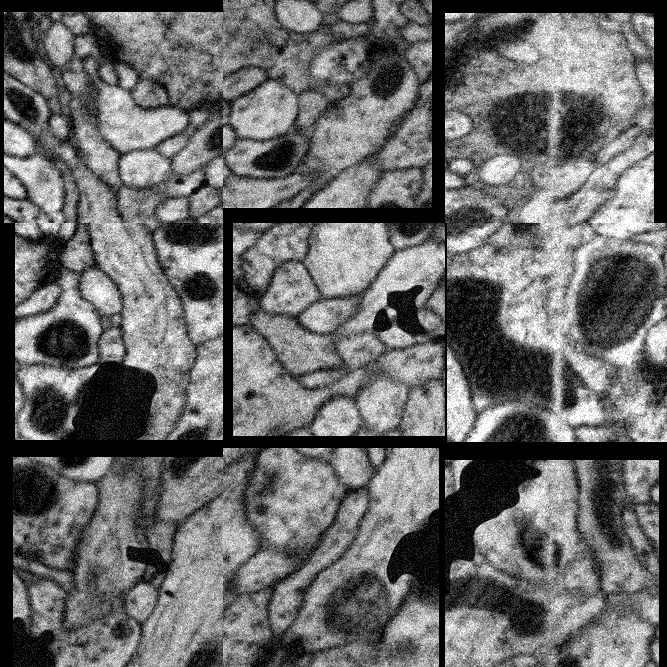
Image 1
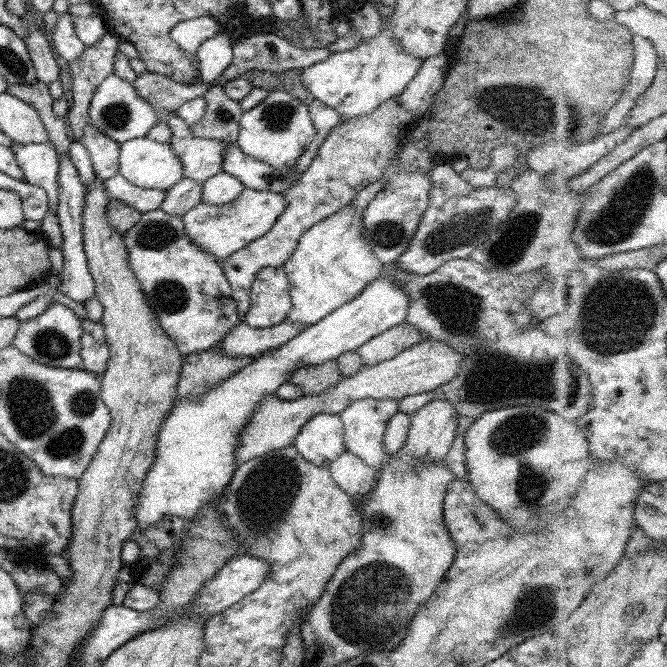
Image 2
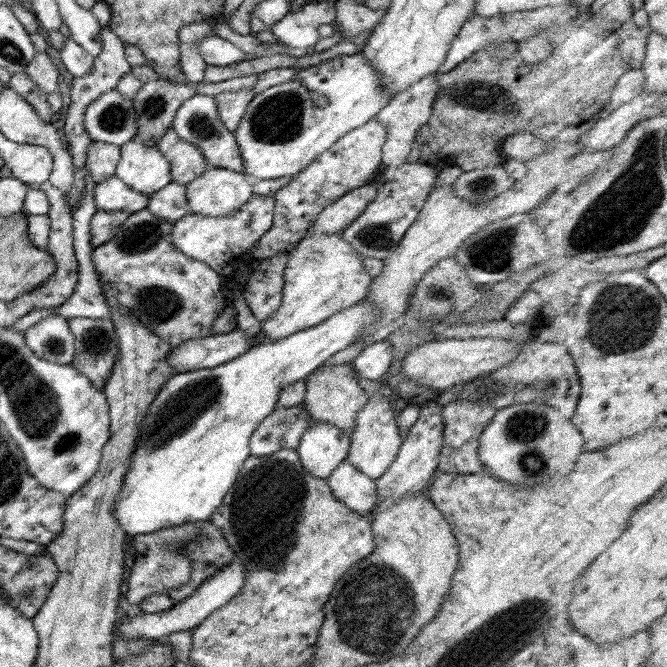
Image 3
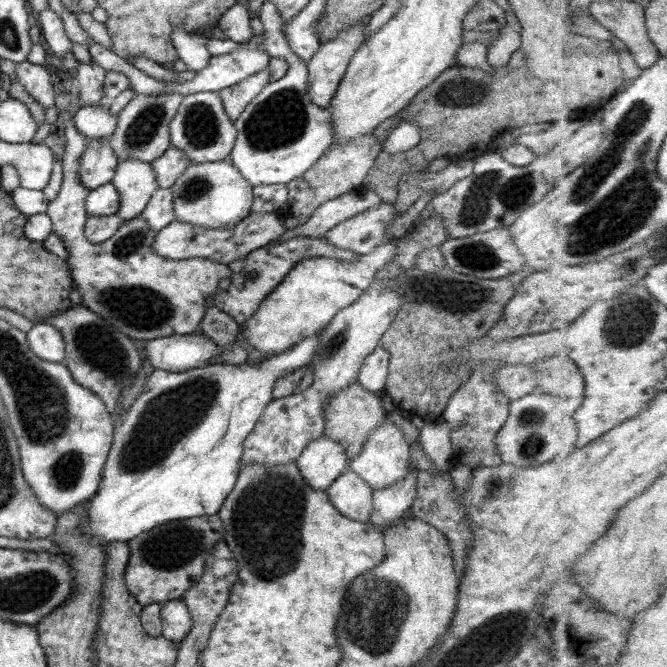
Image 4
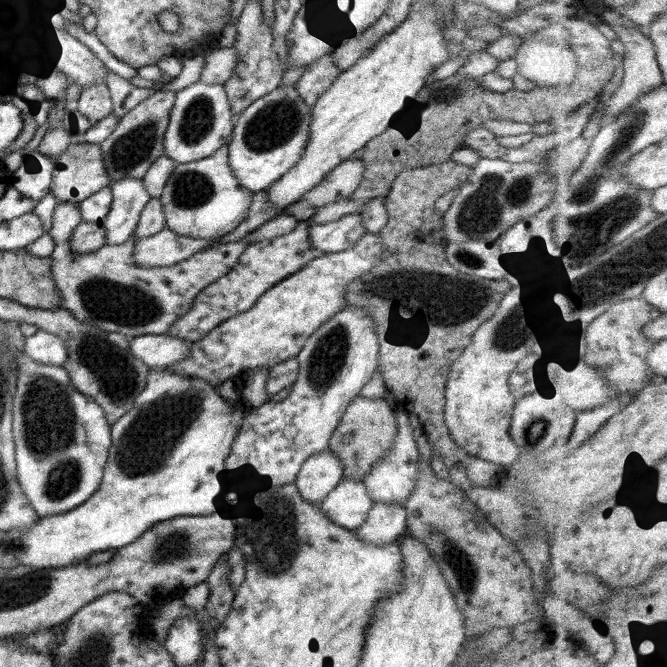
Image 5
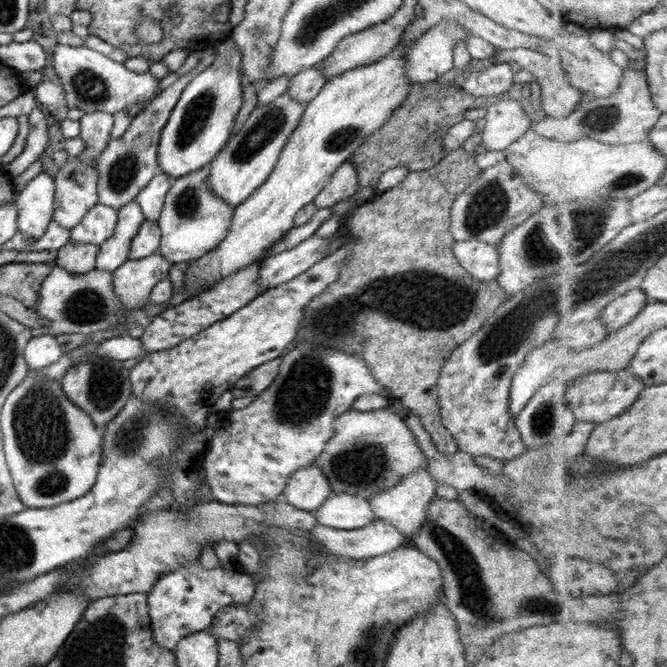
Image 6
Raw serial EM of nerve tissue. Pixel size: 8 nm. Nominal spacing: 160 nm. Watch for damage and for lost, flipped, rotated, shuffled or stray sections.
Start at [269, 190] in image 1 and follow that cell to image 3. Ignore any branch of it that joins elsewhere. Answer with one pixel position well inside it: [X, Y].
[220, 242]

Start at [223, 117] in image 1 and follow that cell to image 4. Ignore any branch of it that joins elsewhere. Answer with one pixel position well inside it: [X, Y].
[234, 99]

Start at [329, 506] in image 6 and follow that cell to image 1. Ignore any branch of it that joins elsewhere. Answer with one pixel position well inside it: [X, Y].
[347, 459]

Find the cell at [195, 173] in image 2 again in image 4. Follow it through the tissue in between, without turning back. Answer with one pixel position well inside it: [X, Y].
[168, 168]

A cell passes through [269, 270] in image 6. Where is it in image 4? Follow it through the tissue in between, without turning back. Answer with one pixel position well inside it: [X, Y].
[361, 234]

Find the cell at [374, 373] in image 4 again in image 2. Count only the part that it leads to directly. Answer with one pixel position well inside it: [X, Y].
[386, 345]

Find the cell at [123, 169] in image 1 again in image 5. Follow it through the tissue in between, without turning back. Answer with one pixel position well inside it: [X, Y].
[129, 196]

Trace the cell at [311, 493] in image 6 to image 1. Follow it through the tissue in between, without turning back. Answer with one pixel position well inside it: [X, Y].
[334, 424]

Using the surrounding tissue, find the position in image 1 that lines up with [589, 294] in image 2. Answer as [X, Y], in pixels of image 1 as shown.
[589, 282]

